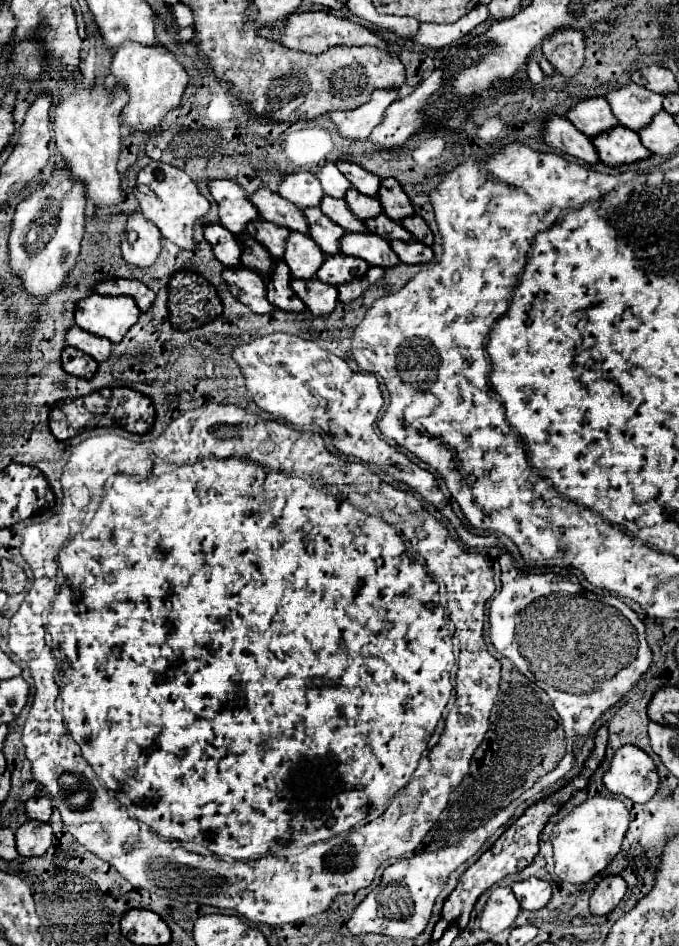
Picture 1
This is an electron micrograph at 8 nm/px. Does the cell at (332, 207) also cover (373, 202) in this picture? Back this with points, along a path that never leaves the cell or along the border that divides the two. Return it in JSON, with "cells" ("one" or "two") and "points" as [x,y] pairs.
{"cells":"two","points":[[344,198],[347,202],[347,205],[349,206],[349,209],[351,209],[351,211],[359,219],[361,219],[361,221],[363,221]]}

